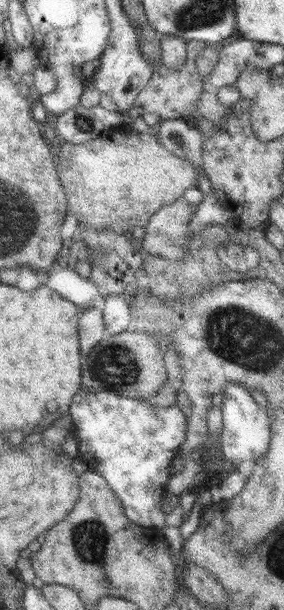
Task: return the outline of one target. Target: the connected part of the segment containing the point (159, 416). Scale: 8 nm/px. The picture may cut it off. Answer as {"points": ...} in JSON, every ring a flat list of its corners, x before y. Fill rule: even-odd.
{"points":[[78,389,78,392,76,392,70,401,67,414,69,414,69,417,71,418,71,431,77,442,77,455,75,458,83,461,88,469,93,470,93,472,96,472,98,476,103,478,105,484,107,484,117,496,124,516,130,522,136,523,139,527,146,528,146,530,149,530,151,527,157,528,158,530,164,528,164,514,160,510,160,505,161,500,166,493,165,487,169,479,168,468,170,468,170,460,172,461,177,454,179,446,181,446,187,431,187,417,181,411,179,406,174,404,167,407,153,407,142,399,128,398,122,396,120,393,115,393,109,390,83,391,82,389]]}

